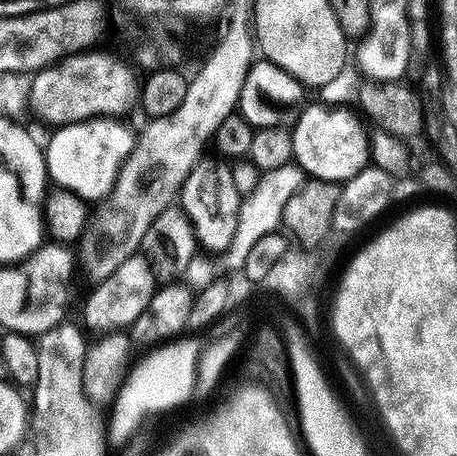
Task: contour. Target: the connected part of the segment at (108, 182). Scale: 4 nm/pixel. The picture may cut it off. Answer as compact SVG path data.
M94 117L91 121L75 121L72 125L61 125L58 131L54 133L56 134L49 139L48 145L46 141L46 152L44 155L44 163L48 167L48 176L51 184L78 195L81 201L85 203L101 201L107 196L124 160L131 153L134 142L133 131L131 133L121 120Z

